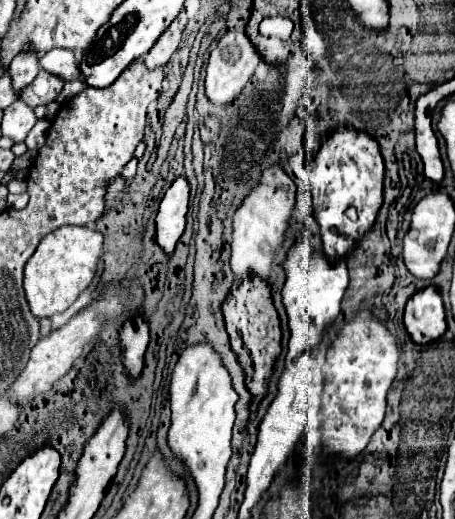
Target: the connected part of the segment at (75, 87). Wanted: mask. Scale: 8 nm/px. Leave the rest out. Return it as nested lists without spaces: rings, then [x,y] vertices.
[[[82,78],[71,82],[66,82],[64,84],[62,93],[60,93],[60,95],[56,98],[55,102],[58,104],[63,104],[85,88],[88,88],[88,86]]]

